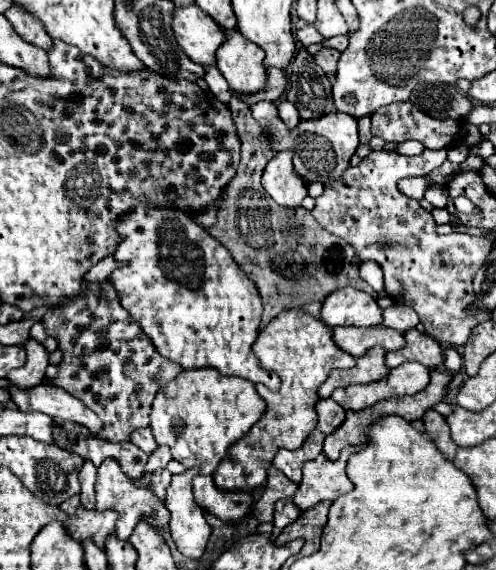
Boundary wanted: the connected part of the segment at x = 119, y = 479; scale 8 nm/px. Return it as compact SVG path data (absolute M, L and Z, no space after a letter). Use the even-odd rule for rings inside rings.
M106 459L100 467L98 467L98 479L96 479L96 509L104 511L104 509L114 509L118 513L118 521L116 521L116 537L120 539L128 539L136 527L136 523L140 521L140 515L150 515L150 521L156 527L162 527L168 523L170 513L164 505L162 499L158 499L152 491L150 485L136 485L136 481L128 479L128 475L124 475L124 471L120 471L120 465L114 463L114 459Z

